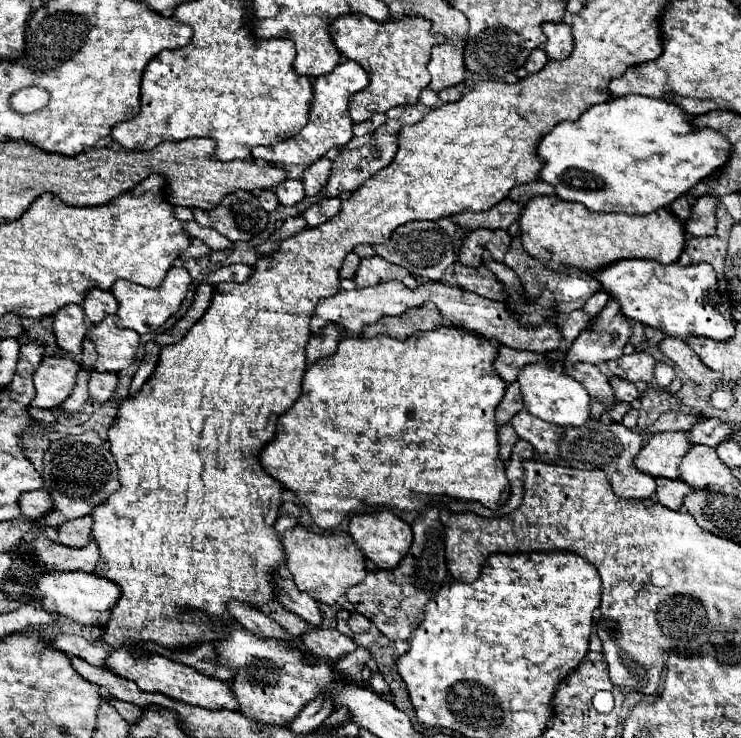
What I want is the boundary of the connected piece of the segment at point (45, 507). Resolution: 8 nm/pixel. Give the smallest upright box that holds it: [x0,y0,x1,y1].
[19,488,53,520]

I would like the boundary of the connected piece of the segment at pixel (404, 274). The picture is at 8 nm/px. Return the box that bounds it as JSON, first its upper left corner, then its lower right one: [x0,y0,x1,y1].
[353,256,417,288]

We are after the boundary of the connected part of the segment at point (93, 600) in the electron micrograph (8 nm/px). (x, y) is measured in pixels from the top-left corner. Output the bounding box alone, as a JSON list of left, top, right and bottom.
[31,572,119,626]

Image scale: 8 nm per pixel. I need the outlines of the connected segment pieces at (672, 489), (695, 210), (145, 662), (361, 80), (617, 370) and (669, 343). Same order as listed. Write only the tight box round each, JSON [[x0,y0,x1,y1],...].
[[657,478,695,510],[685,196,717,238],[107,648,239,710],[251,60,369,166],[603,352,655,382],[659,338,723,384]]

